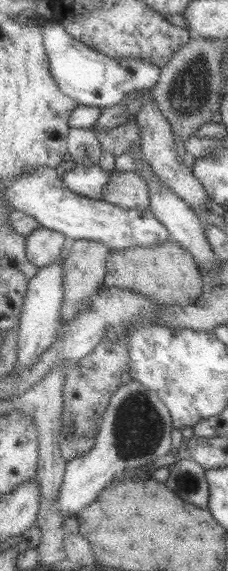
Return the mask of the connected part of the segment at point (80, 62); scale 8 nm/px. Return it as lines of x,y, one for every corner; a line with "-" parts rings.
44,20
41,26
52,73
63,92
78,101
79,105
96,106
104,110
123,104
126,94
150,90
161,80
161,67
153,61
135,57
115,58
100,53
70,35
63,23

